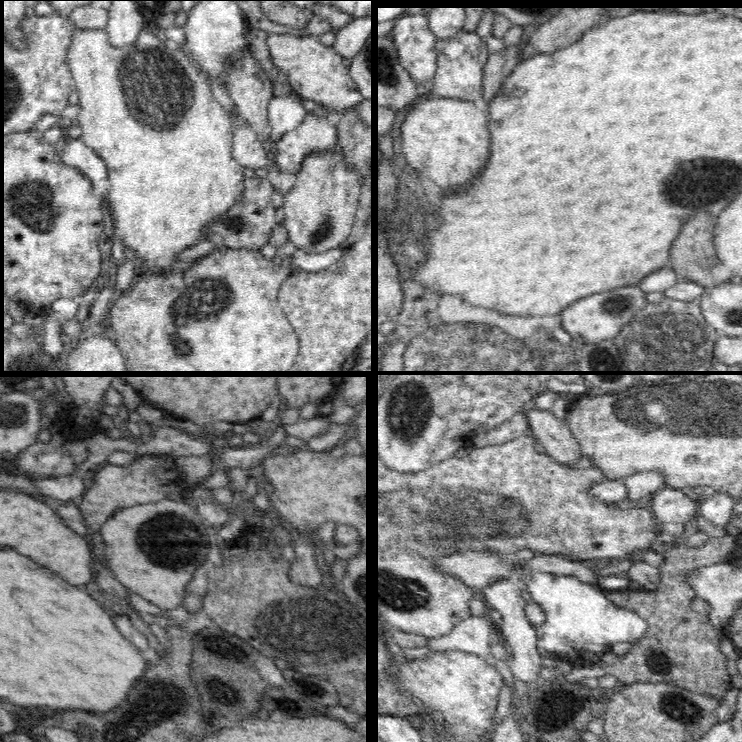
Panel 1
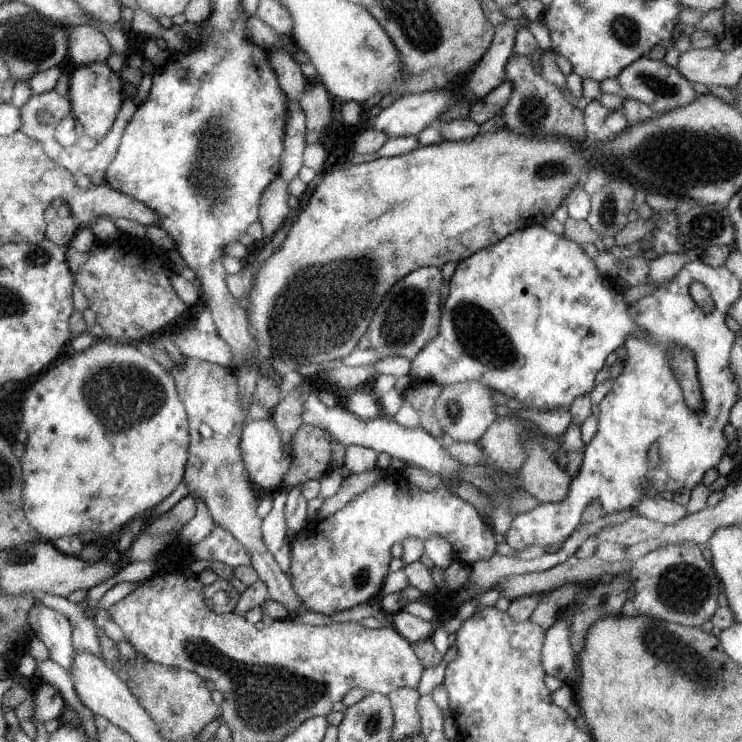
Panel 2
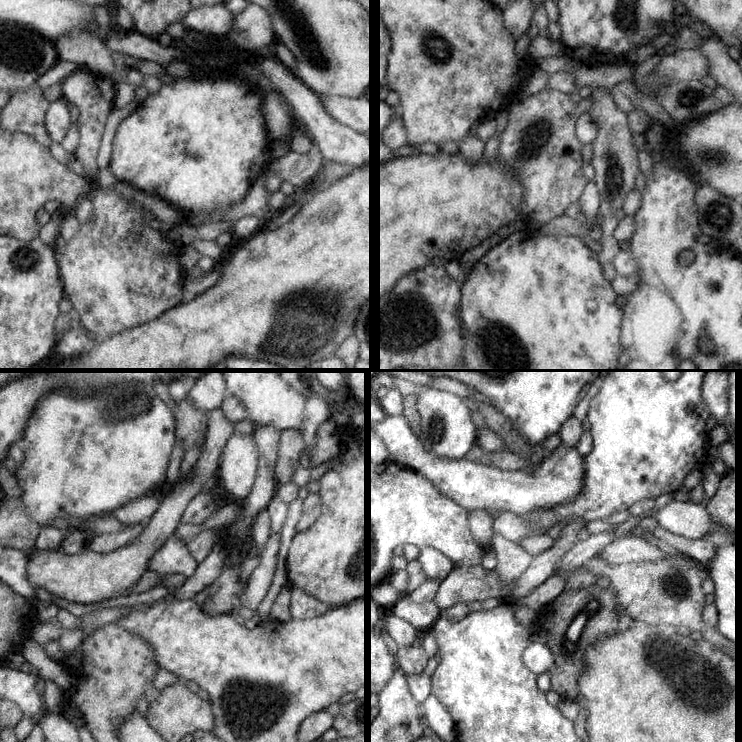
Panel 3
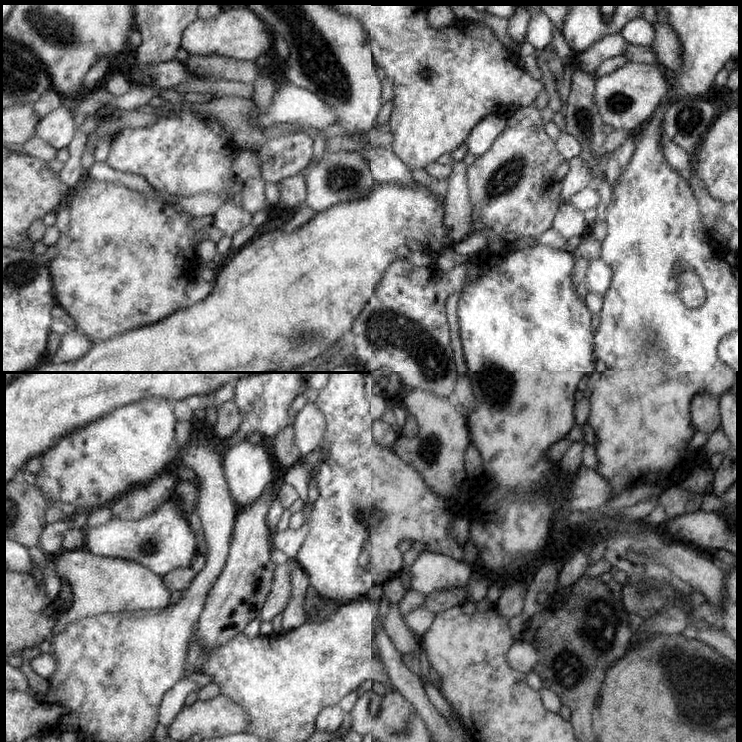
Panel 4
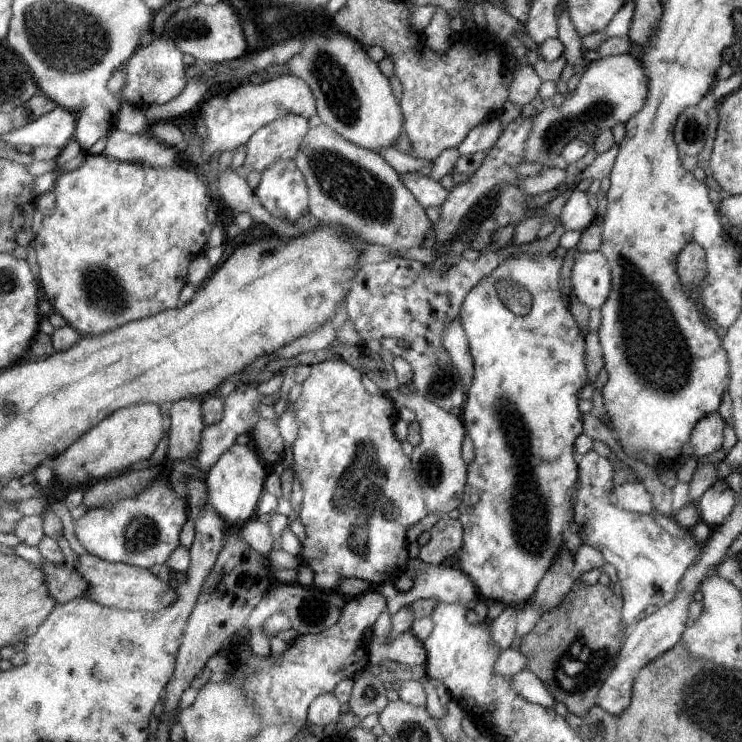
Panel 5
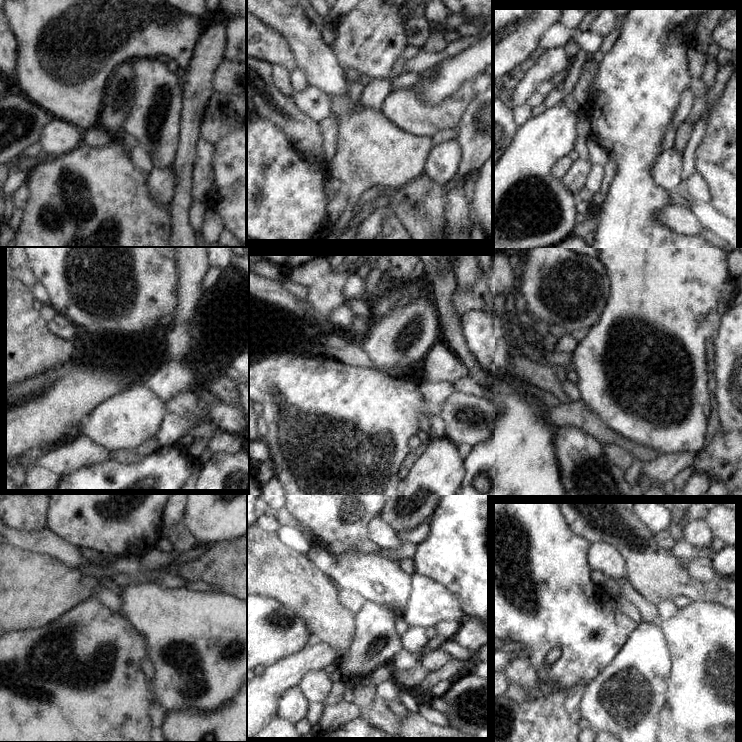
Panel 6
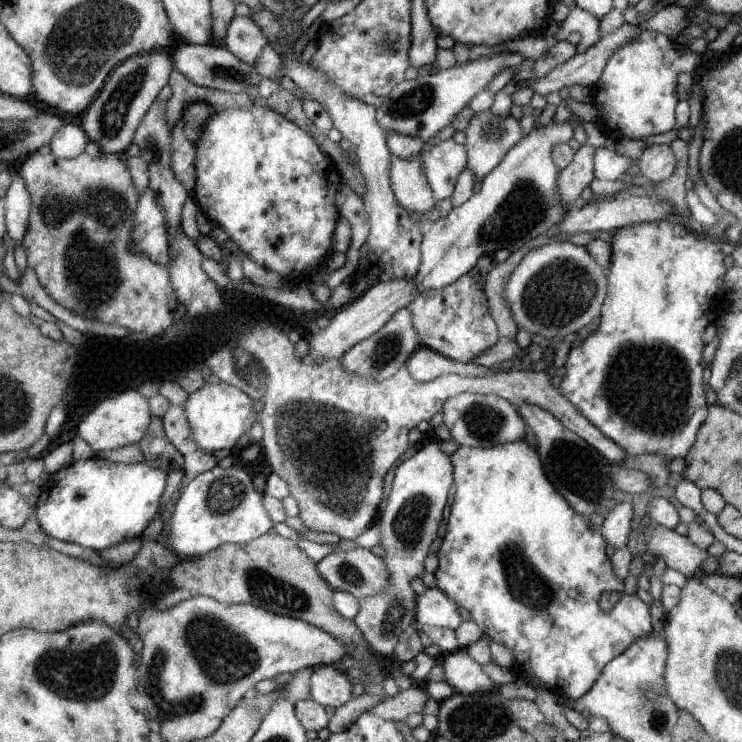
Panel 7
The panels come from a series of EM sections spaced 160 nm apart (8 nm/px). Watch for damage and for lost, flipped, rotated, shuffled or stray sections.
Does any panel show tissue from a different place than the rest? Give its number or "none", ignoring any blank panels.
1

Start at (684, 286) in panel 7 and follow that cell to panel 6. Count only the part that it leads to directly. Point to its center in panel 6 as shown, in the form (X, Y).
(643, 368)

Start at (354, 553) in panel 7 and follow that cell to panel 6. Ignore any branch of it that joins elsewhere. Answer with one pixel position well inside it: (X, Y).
(379, 580)

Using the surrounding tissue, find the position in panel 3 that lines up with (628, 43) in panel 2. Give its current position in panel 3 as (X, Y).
(637, 40)

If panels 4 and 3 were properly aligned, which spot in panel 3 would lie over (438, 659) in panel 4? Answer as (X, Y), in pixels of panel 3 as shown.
(438, 660)

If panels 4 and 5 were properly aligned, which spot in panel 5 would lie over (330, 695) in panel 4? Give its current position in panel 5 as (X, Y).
(324, 693)

